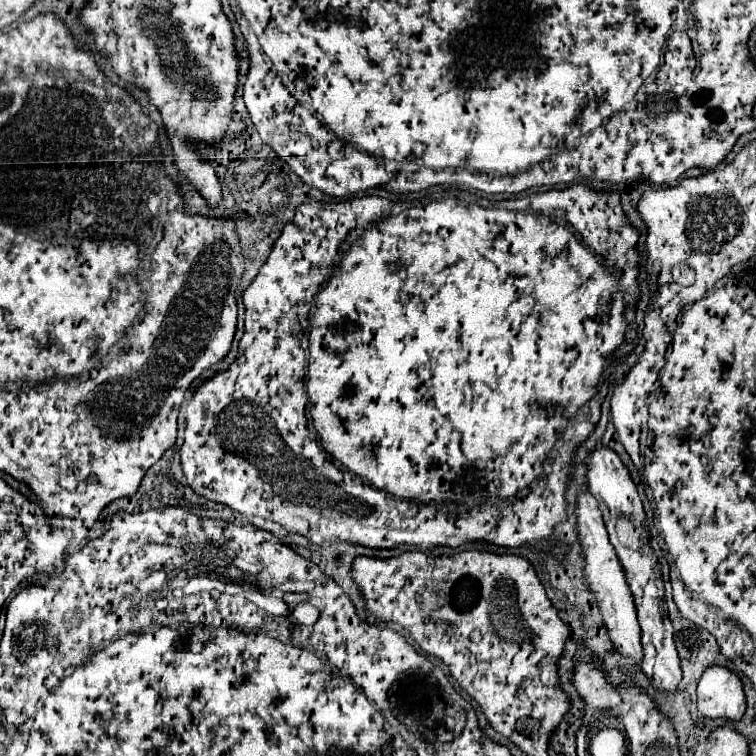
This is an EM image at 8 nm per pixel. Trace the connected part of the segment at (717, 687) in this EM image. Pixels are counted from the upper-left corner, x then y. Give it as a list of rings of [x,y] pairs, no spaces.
[[[709,666],[697,686],[699,712],[707,718],[739,720],[745,710],[741,680],[725,666]]]

